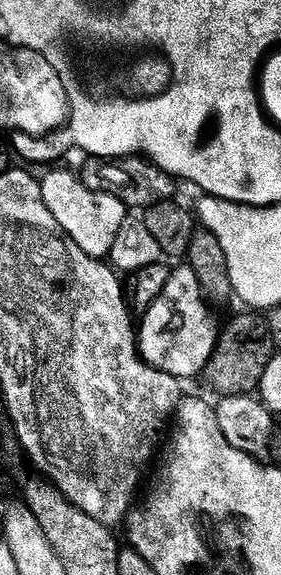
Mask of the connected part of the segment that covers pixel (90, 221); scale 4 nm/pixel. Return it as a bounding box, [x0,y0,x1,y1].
[40,172,130,258]

